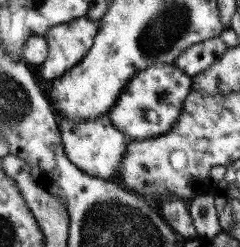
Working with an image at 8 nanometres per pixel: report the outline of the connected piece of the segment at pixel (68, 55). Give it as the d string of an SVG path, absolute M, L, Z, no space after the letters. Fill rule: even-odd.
M81 17L47 31L48 56L37 68L39 79L55 79L71 69L90 51L95 34L99 32L99 21Z

